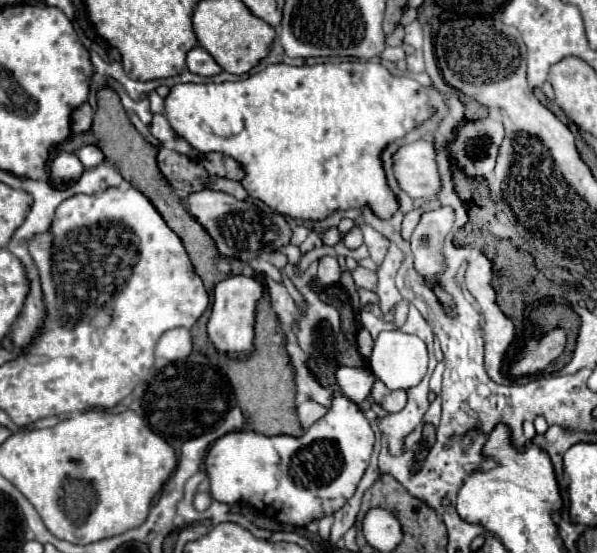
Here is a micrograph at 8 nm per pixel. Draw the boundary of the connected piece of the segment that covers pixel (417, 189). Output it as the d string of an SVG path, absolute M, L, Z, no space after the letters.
M431 140L401 146L395 154L395 178L411 198L431 200L441 192L437 150Z

